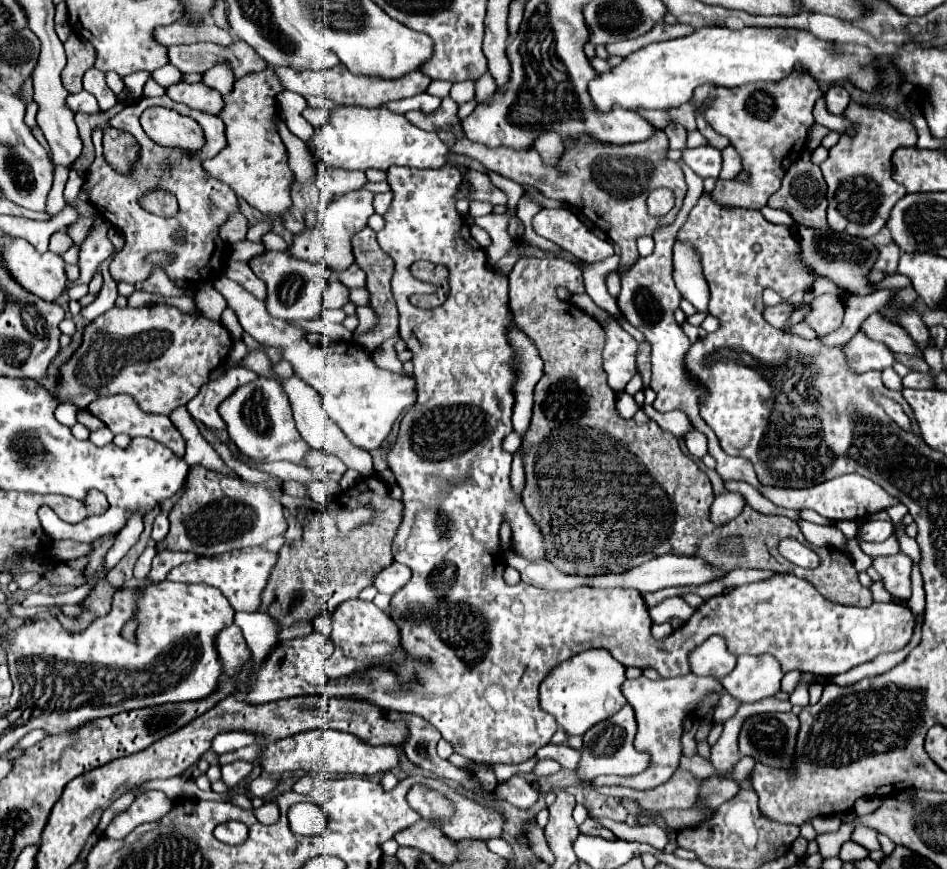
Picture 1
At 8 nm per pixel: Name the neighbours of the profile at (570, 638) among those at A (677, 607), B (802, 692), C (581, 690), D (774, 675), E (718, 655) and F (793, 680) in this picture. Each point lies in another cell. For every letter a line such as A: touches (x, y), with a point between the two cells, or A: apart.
A: touches (649, 615)
B: touches (810, 674)
C: touches (562, 662)
D: touches (763, 654)
E: touches (705, 640)
F: touches (792, 670)

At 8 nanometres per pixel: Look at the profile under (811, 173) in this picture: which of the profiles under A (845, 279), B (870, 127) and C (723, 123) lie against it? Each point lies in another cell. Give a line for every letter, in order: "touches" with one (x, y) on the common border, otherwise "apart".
A: touches (811, 226)
B: touches (826, 195)
C: touches (782, 178)

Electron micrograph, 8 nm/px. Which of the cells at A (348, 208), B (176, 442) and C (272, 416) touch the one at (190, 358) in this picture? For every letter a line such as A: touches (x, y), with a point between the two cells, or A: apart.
A: apart
B: touches (132, 398)
C: apart

